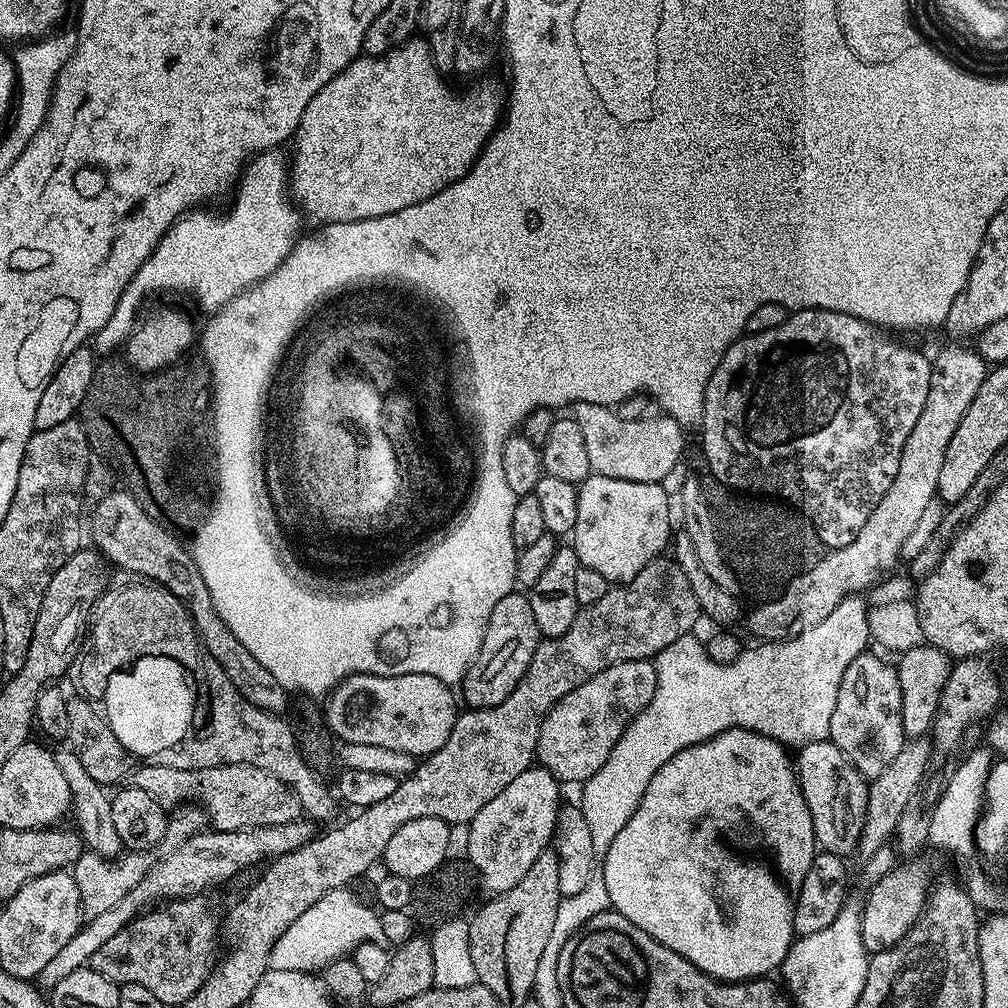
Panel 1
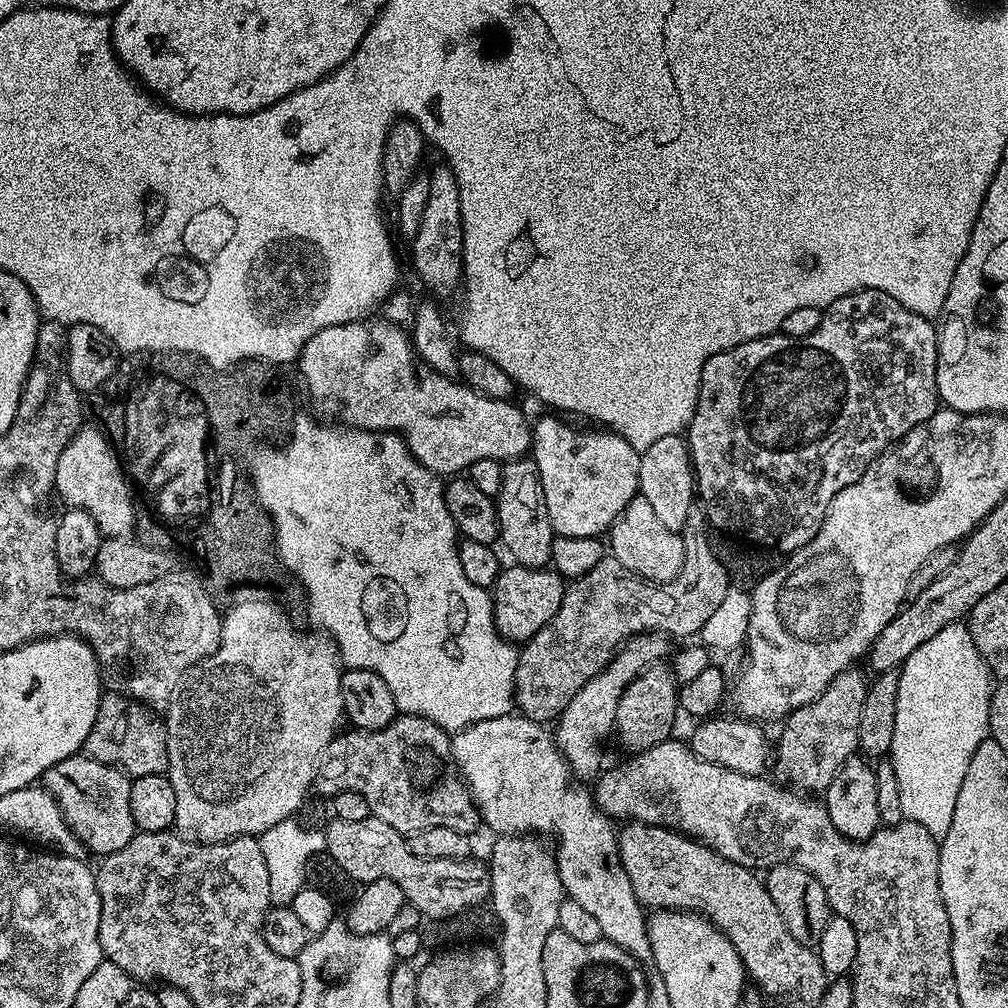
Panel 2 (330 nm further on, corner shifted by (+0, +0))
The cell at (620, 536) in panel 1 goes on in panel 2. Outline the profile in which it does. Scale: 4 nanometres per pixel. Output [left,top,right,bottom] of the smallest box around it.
[530,415,640,538]

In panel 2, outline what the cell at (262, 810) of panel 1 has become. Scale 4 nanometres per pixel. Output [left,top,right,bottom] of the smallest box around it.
[314,714,482,834]

